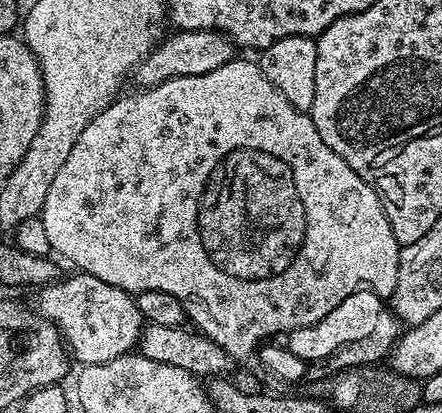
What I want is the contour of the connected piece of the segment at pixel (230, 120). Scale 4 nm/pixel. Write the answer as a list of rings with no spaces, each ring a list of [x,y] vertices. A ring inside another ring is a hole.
[[[235,57],[228,65],[212,69],[212,73],[176,77],[135,92],[135,95],[123,94],[115,98],[92,120],[88,129],[80,133],[76,145],[72,145],[72,153],[68,153],[64,165],[60,165],[56,177],[52,177],[40,218],[50,250],[59,260],[67,259],[78,266],[75,268],[79,272],[100,277],[100,281],[131,293],[172,293],[172,297],[181,301],[187,320],[196,315],[196,320],[208,319],[210,323],[212,317],[218,323],[228,325],[230,321],[242,321],[242,305],[254,305],[254,321],[272,321],[272,325],[284,328],[278,329],[278,337],[285,336],[297,327],[320,321],[363,285],[380,296],[393,296],[400,245],[392,233],[392,225],[388,225],[380,197],[376,197],[369,185],[342,158],[332,153],[328,145],[324,145],[309,114],[295,109],[288,97],[284,97],[284,93],[280,93],[276,85],[268,81],[268,77],[264,77],[257,62],[250,60],[249,63],[242,57]]]

